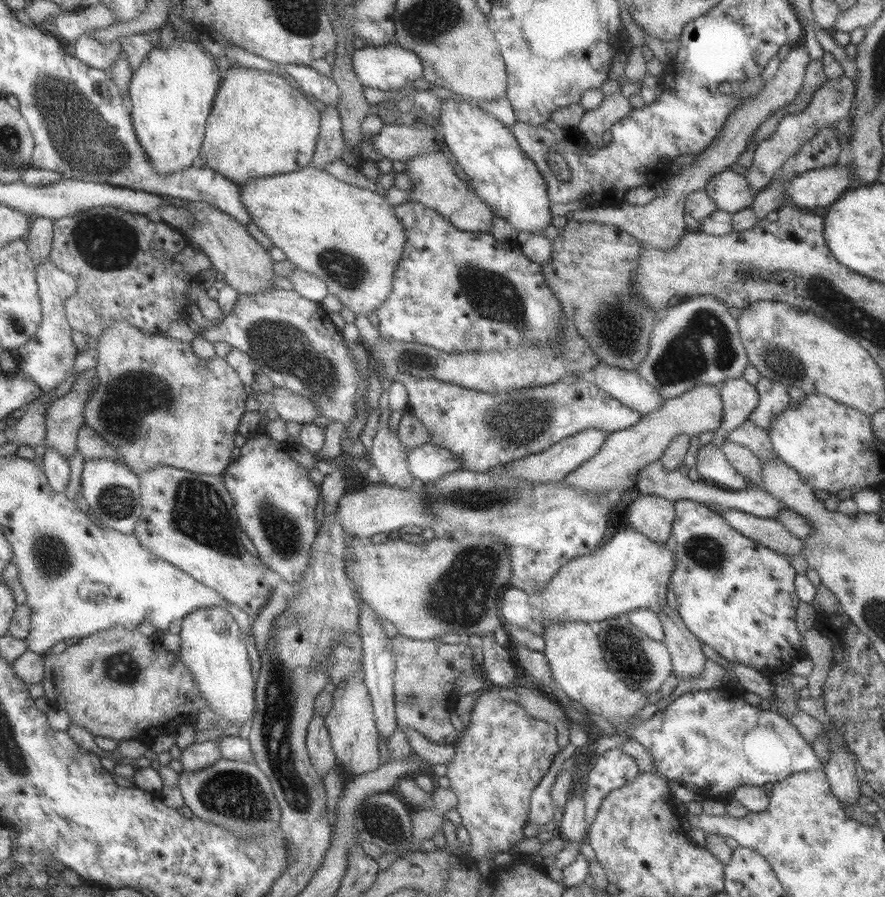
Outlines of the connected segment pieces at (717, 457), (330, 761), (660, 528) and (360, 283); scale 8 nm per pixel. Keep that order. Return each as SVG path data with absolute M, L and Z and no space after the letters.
M711 443L698 448L694 467L698 476L707 482L733 490L749 487L746 480L729 464L723 451Z
M316 712L309 720L308 731L305 732L305 747L311 768L319 776L319 780L329 772L336 771L336 758L330 746L330 736L323 722L323 715Z
M639 494L627 508L631 527L662 545L671 541L674 504L660 496Z
M310 164L306 167L300 168L296 171L291 171L280 175L264 176L261 178L247 179L244 183L236 183L238 186L238 195L240 196L241 204L244 204L245 210L252 223L259 227L259 230L271 241L273 247L279 248L285 254L289 262L298 270L307 272L316 278L325 282L328 294L335 296L341 307L351 310L354 314L364 314L377 312L377 308L387 300L387 296L391 294L391 286L393 279L393 272L399 264L401 258L401 250L405 244L405 234L403 234L403 227L401 223L395 218L393 214L393 206L385 201L384 197L365 188L359 188L341 181L331 174L326 173L325 170L321 171L312 167Z

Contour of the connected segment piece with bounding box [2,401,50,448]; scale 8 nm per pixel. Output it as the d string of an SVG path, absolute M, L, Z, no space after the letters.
M50 402L28 403L23 407L23 415L17 419L13 427L6 427L3 436L6 442L19 445L27 445L31 448L39 446L44 442L45 425L44 410L48 410Z

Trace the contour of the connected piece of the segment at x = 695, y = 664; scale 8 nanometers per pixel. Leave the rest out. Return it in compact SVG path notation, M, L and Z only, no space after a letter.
M667 604L657 612L657 616L664 632L662 643L670 654L675 678L678 681L693 680L703 670L706 661L700 642Z

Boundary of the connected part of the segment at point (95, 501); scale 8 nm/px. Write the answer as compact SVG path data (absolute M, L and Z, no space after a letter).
M96 458L82 464L80 493L89 505L98 524L121 534L132 534L135 521L141 515L140 482L138 476L115 459Z

